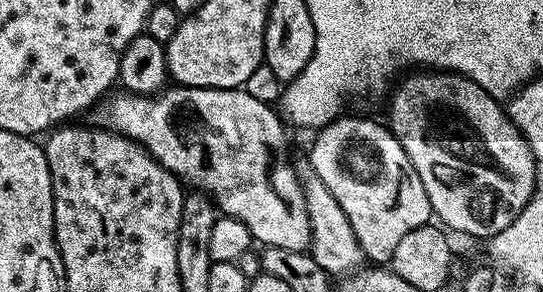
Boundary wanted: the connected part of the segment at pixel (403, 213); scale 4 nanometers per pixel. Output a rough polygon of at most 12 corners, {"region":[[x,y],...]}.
{"region":[[383,121],[315,131],[312,170],[365,259],[391,263],[433,221],[430,196]]}

